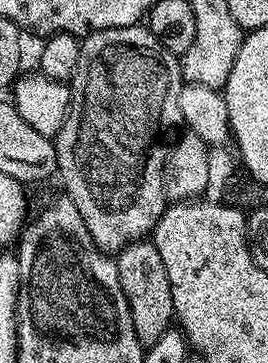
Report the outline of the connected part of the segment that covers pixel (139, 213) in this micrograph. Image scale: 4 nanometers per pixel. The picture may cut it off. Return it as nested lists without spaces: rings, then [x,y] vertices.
[[[142,25],[109,27],[103,31],[91,31],[81,40],[80,57],[76,61],[74,76],[68,81],[68,86],[70,89],[70,112],[66,115],[66,124],[62,126],[62,131],[52,139],[57,159],[56,171],[58,175],[62,174],[62,183],[66,186],[65,194],[74,202],[76,209],[80,209],[80,217],[84,217],[84,225],[88,225],[96,245],[107,253],[117,253],[127,243],[141,240],[145,236],[142,235],[145,231],[146,234],[153,232],[154,227],[158,224],[158,219],[168,206],[168,199],[164,194],[164,175],[159,165],[165,164],[168,158],[168,144],[172,139],[170,130],[182,123],[178,95],[182,92],[184,80],[180,59],[168,49],[164,49],[164,45],[160,45],[160,41],[156,41],[153,33]]]

